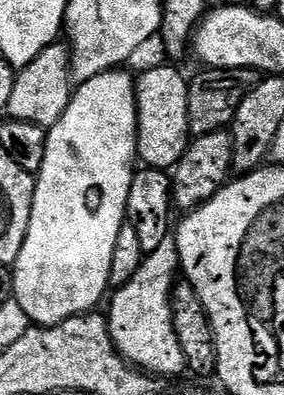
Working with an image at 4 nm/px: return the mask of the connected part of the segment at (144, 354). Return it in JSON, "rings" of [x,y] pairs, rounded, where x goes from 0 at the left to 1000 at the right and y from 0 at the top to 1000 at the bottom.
{"rings":[[[592,603],[563,613],[553,633],[511,641],[493,684],[479,684],[465,714],[398,742],[401,762],[380,787],[387,853],[401,858],[415,894],[475,932],[560,957],[602,957],[658,939],[648,886],[634,886],[599,782],[599,737],[630,689],[627,610]]]}

